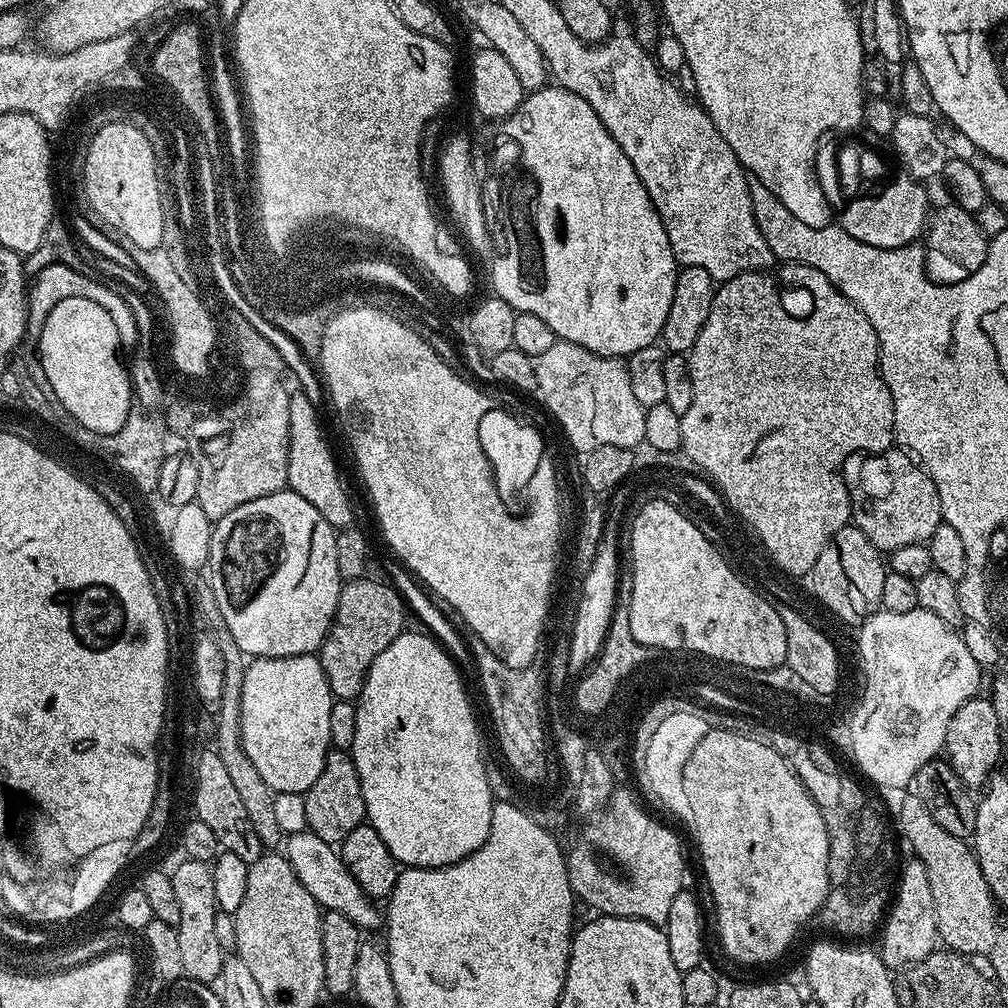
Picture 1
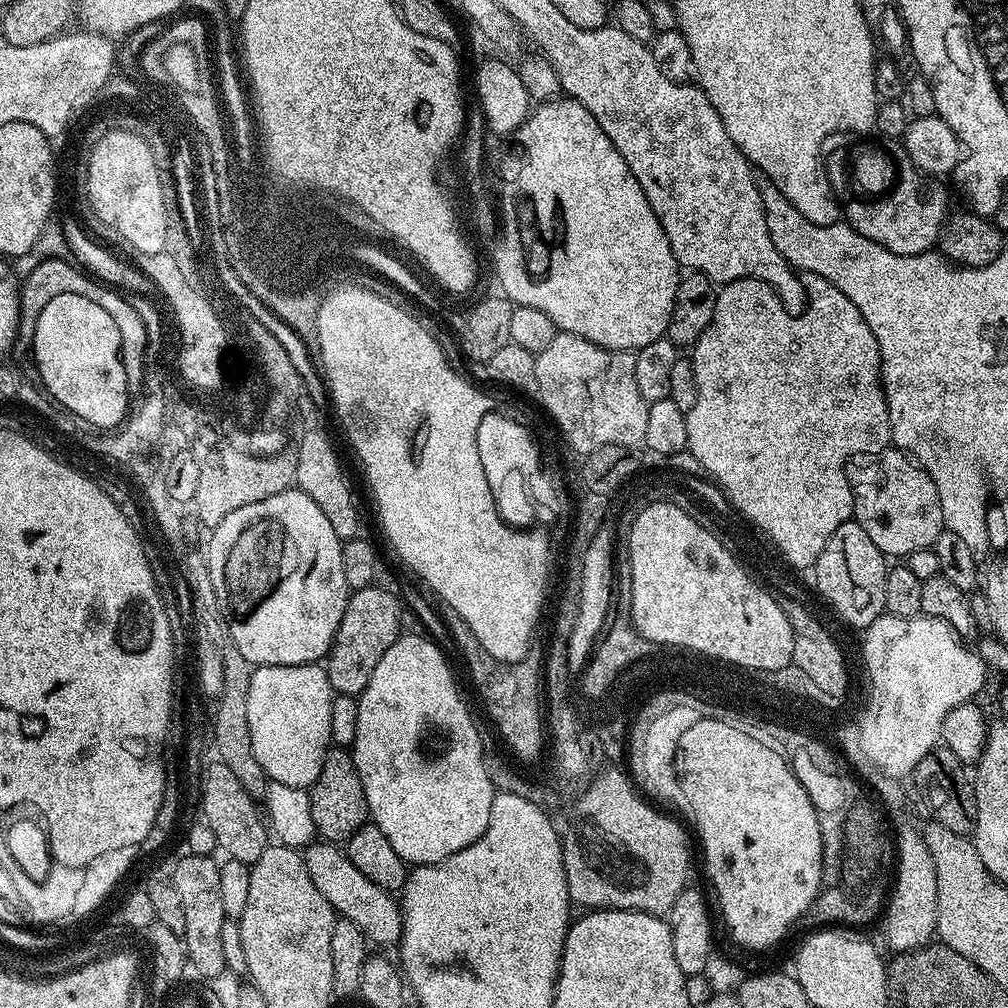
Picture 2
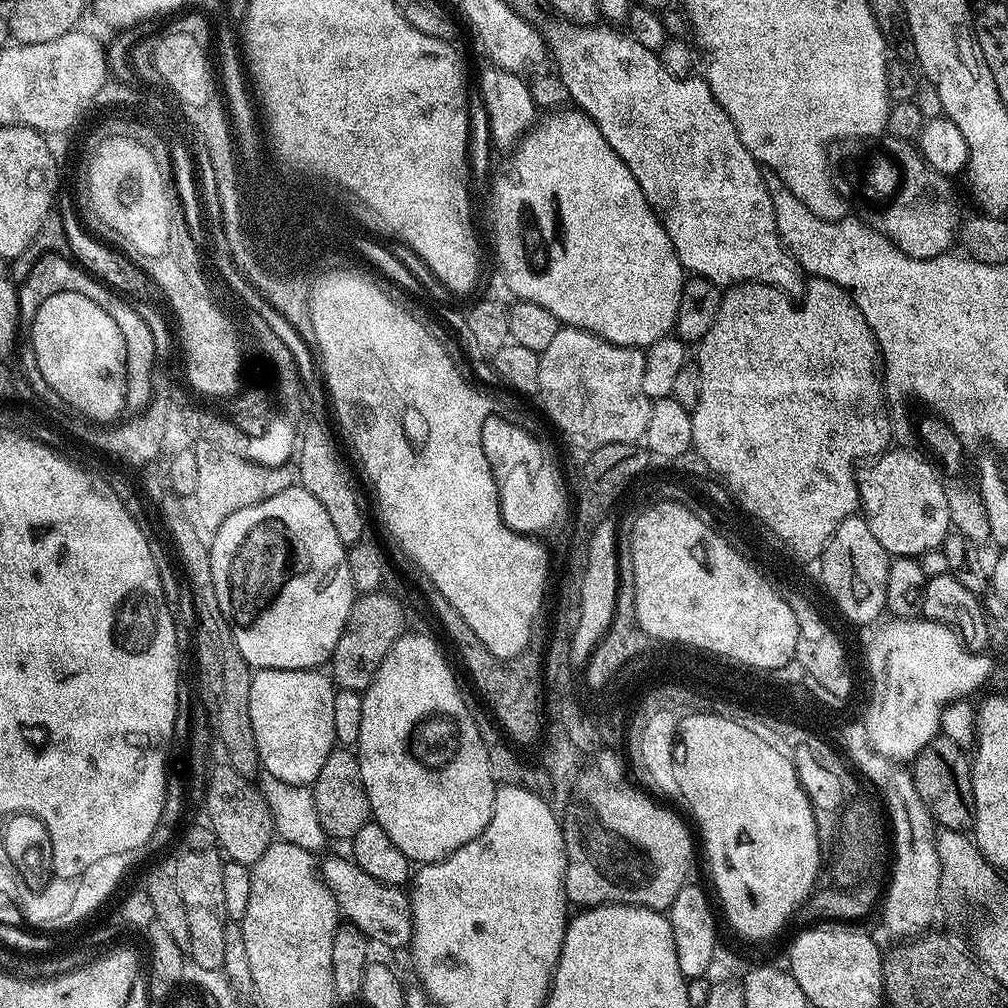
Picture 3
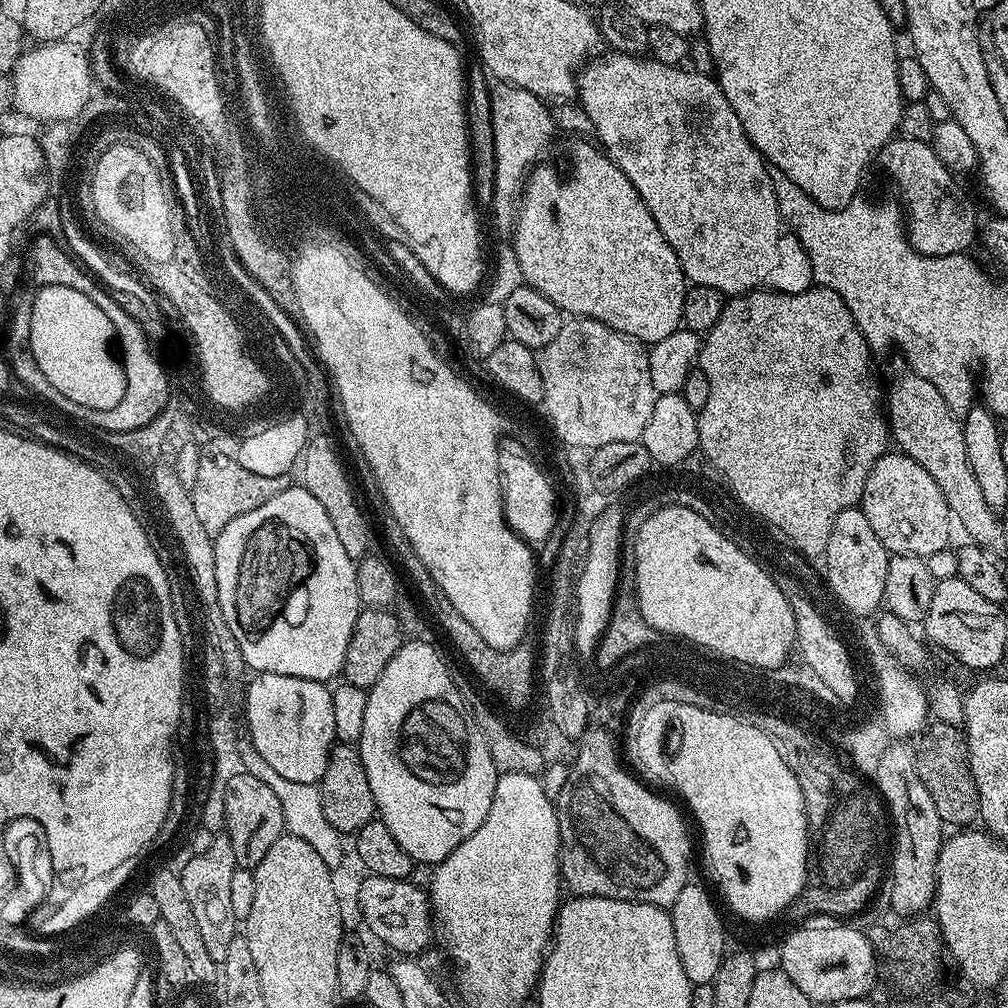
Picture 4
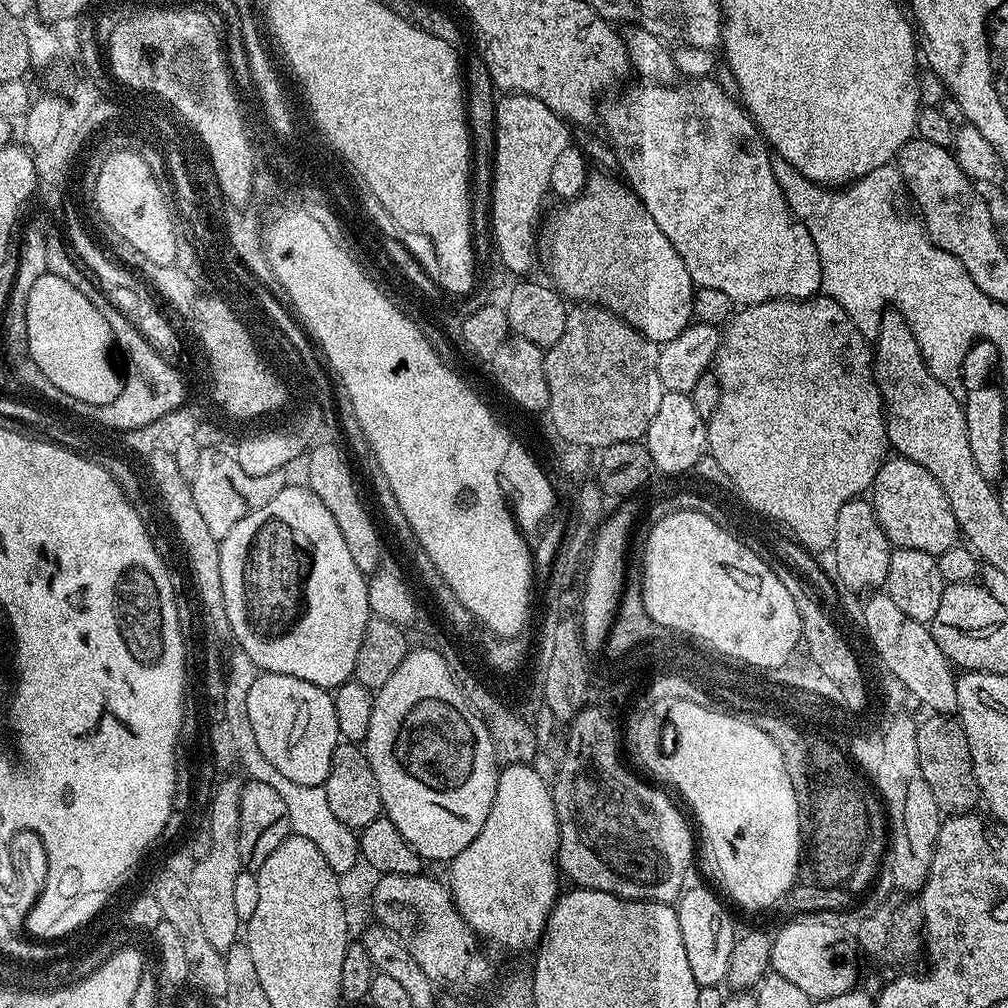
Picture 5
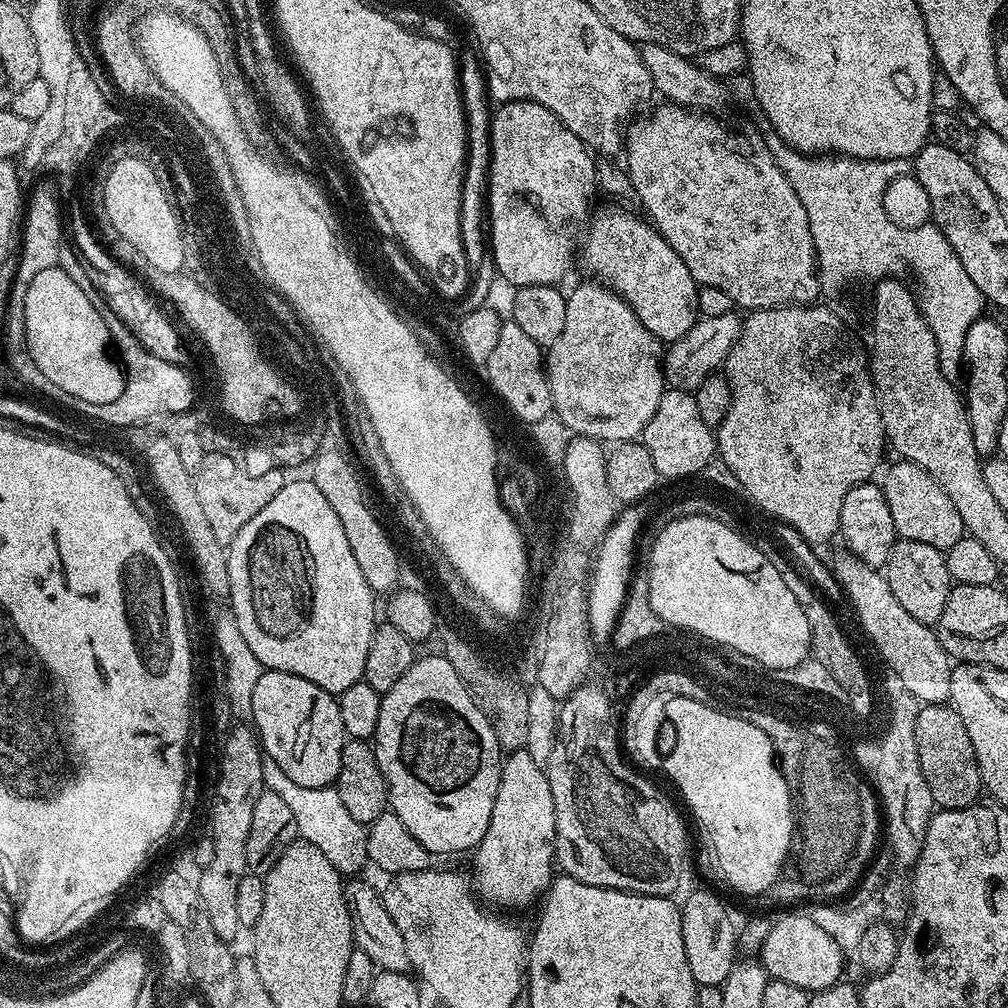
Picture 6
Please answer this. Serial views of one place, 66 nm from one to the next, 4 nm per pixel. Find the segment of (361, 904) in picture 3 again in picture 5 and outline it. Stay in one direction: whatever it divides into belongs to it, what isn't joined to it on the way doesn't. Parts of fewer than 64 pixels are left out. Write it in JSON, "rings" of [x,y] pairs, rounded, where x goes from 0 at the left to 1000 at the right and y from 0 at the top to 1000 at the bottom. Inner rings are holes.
{"rings":[[[414,867],[378,868],[374,877],[369,881],[368,904],[374,909],[376,916],[385,922],[390,929],[396,930],[415,957],[423,964],[428,972],[435,974],[441,981],[453,980],[456,984],[472,984],[480,980],[488,972],[488,964],[484,961],[484,952],[480,949],[477,934],[471,925],[458,911],[448,893],[447,884],[439,872],[432,873],[429,869]]]}

